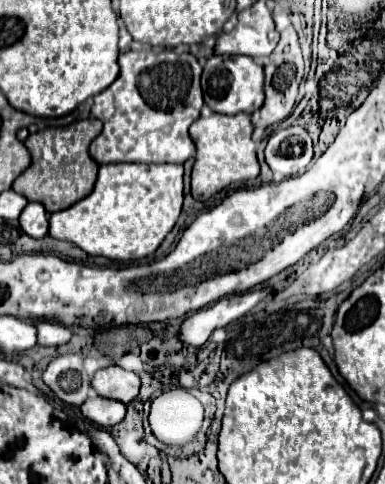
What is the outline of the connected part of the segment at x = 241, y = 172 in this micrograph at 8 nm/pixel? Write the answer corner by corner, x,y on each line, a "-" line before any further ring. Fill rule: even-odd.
212,114
210,118
198,118
190,126
190,136
198,148
196,162
192,168
192,196
196,200
208,200
228,184
254,180
260,174
252,133
253,124
248,114

